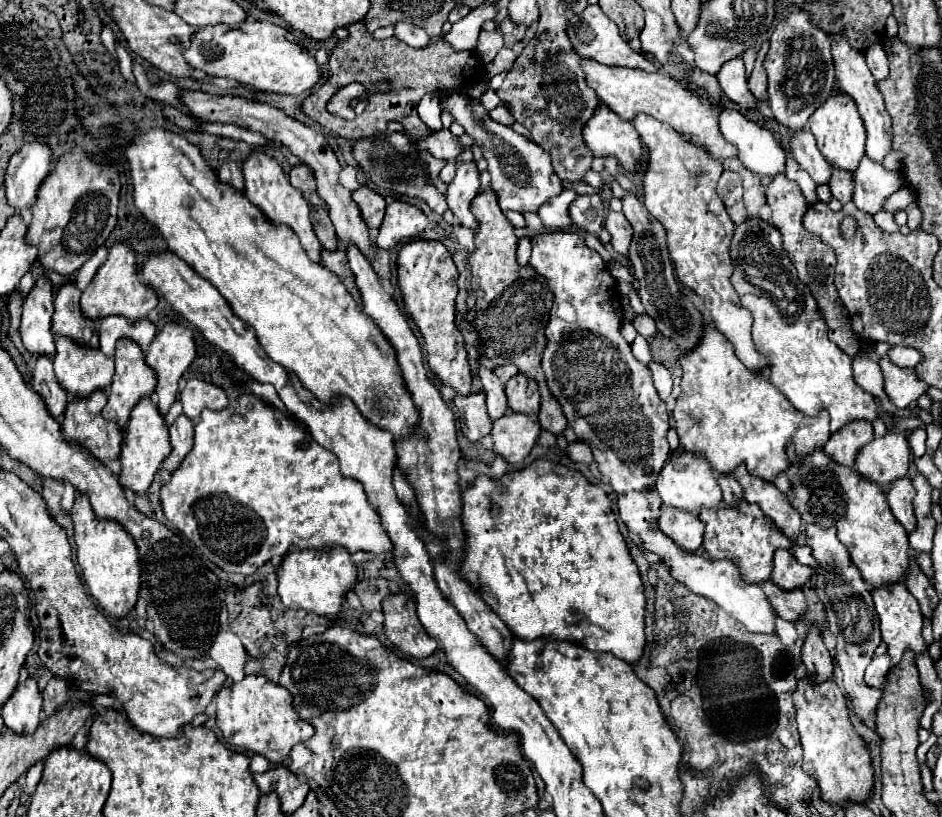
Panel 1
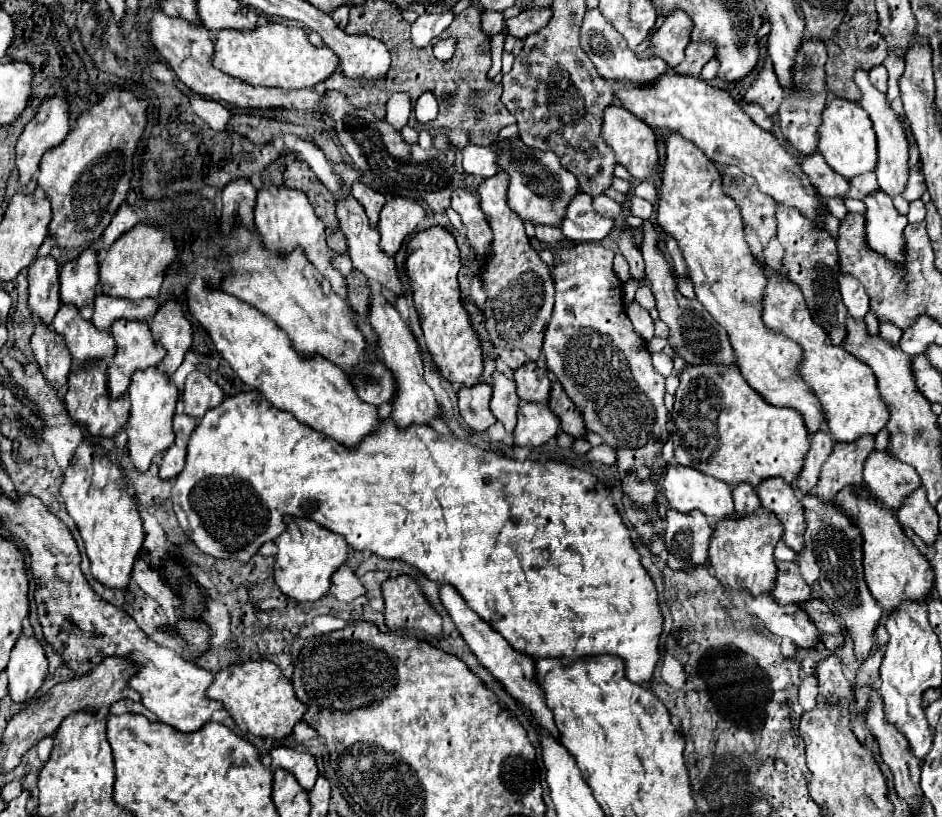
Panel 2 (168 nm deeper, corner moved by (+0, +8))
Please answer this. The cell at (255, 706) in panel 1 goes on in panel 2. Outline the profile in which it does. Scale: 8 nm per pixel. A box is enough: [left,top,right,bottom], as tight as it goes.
[207,660,305,738]

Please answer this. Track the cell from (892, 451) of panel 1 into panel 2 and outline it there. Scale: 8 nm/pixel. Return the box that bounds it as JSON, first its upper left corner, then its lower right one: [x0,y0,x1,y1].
[863,450,921,512]

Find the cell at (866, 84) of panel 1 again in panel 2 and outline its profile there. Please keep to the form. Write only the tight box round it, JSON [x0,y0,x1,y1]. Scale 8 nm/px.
[855,72,909,196]

